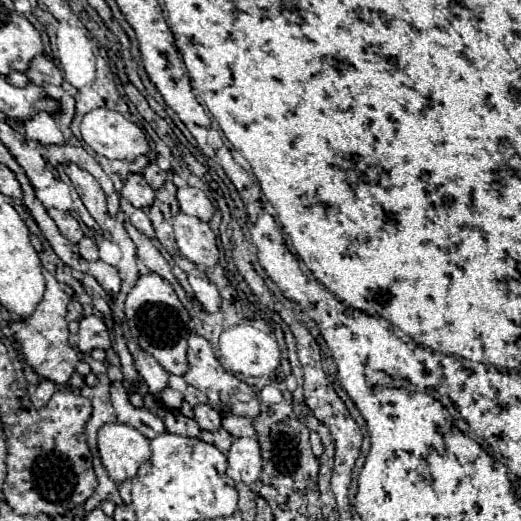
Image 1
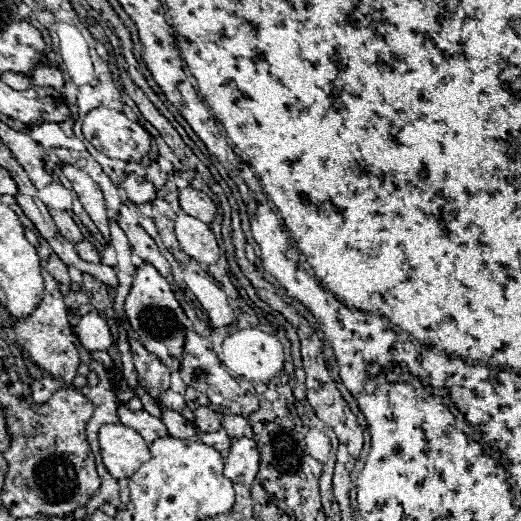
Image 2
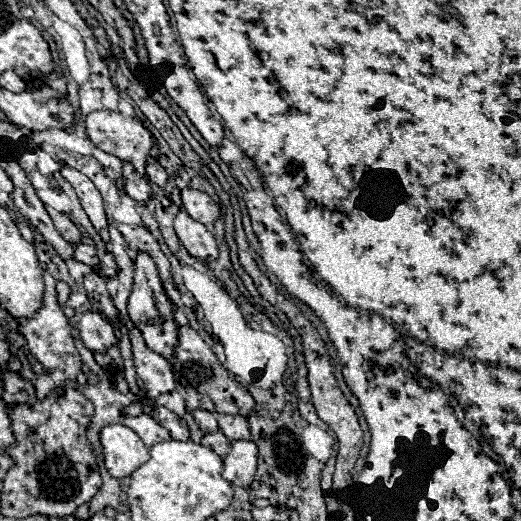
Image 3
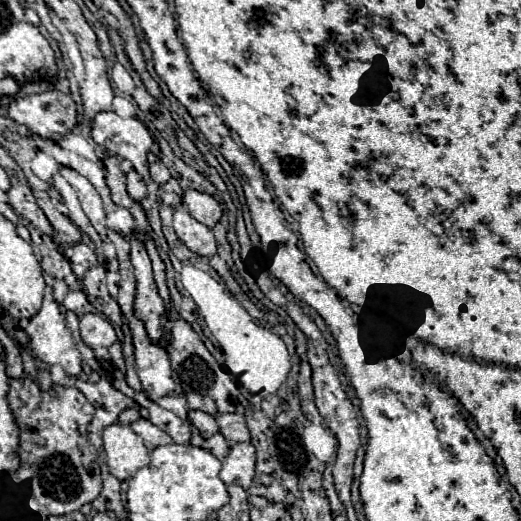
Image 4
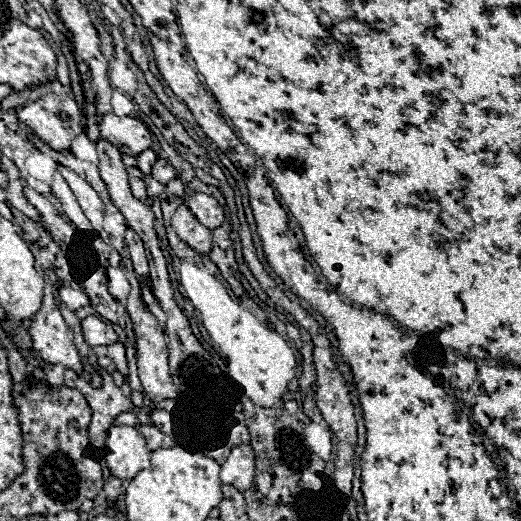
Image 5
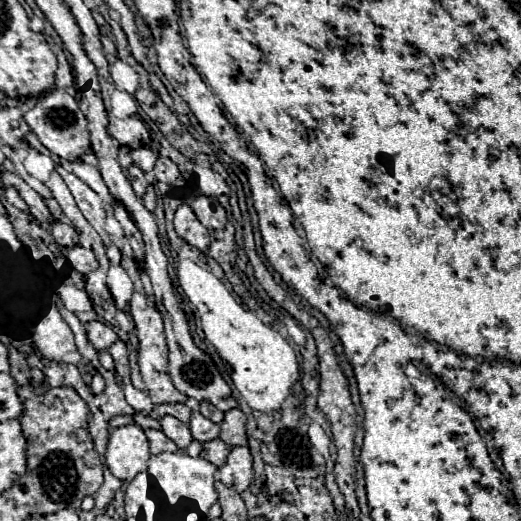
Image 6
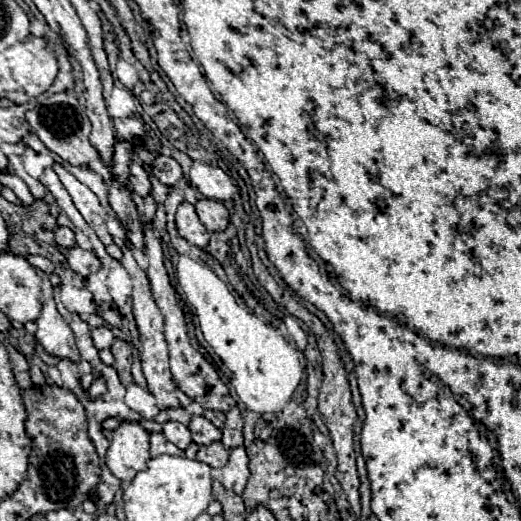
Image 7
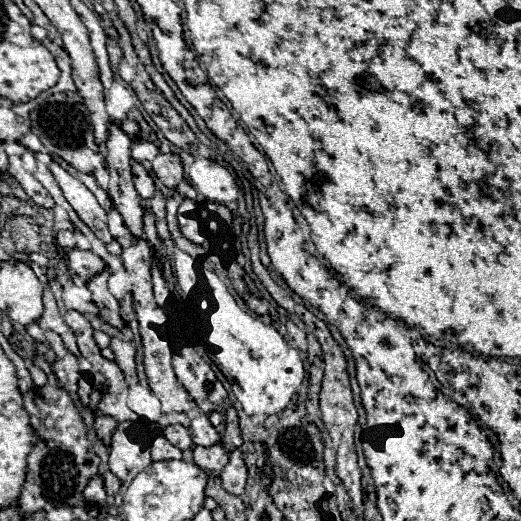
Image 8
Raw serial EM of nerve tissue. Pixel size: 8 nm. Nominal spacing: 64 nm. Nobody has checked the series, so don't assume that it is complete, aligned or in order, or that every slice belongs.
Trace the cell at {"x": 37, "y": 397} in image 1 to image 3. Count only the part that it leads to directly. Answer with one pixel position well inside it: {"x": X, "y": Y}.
{"x": 44, "y": 385}

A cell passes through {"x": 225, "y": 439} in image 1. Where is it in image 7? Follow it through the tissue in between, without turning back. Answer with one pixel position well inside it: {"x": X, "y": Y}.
{"x": 214, "y": 454}

